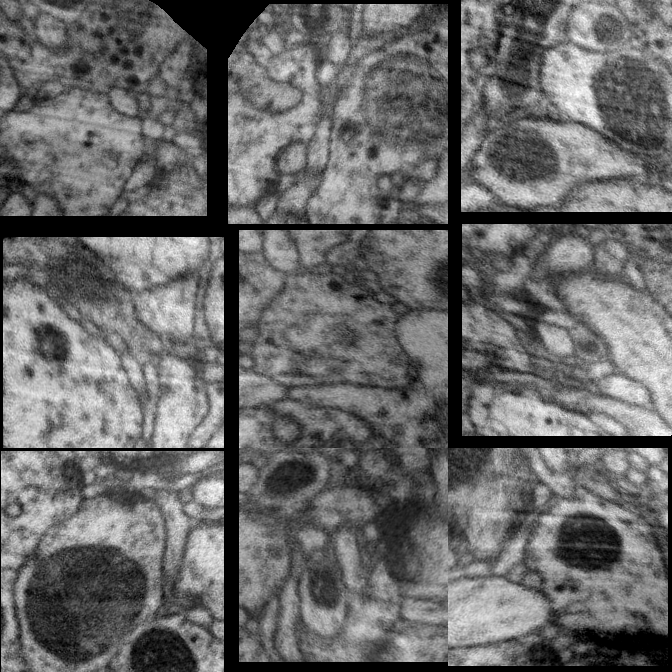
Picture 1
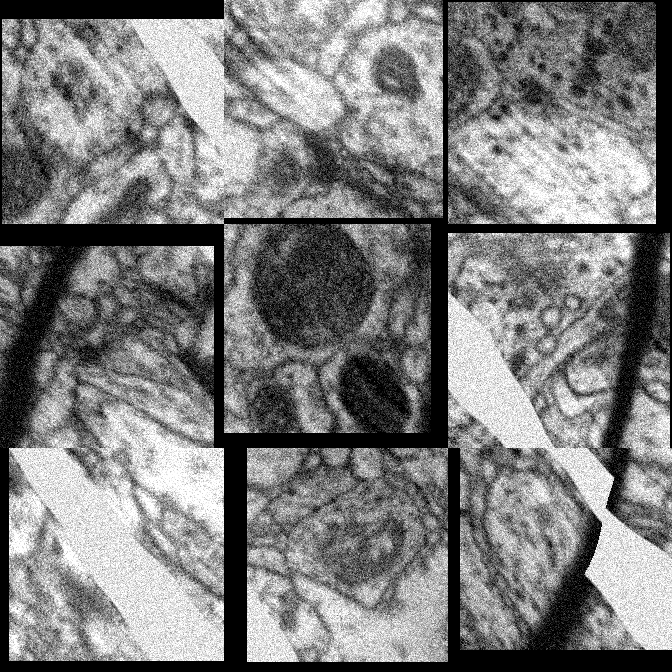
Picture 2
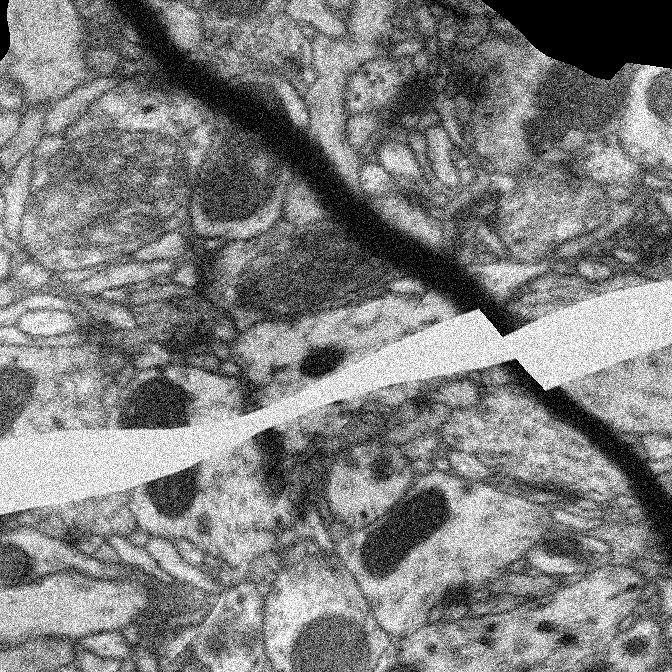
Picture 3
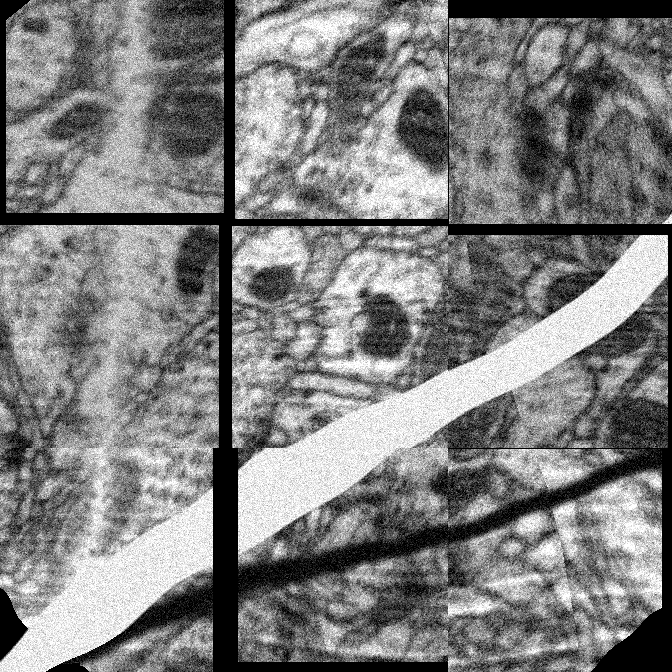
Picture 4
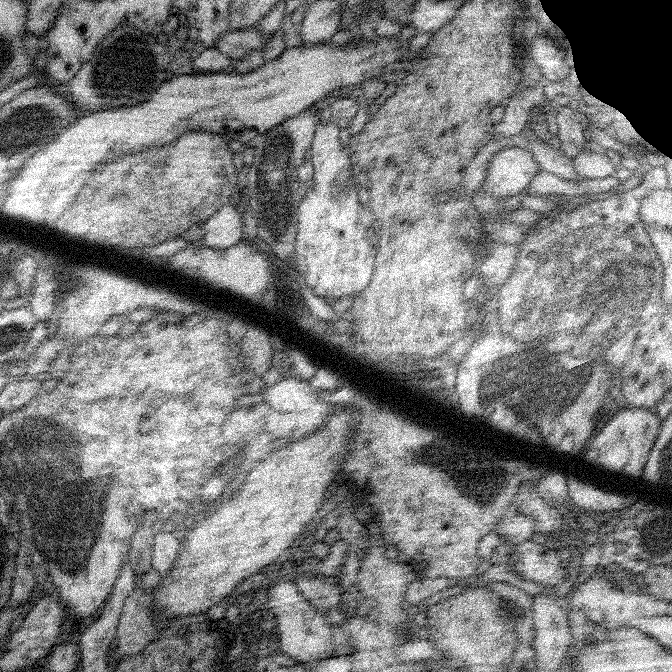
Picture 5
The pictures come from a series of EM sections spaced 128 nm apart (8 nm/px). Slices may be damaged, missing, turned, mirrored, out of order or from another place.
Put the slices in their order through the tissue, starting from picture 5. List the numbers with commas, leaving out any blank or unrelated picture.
5, 4, 3, 1, 2

